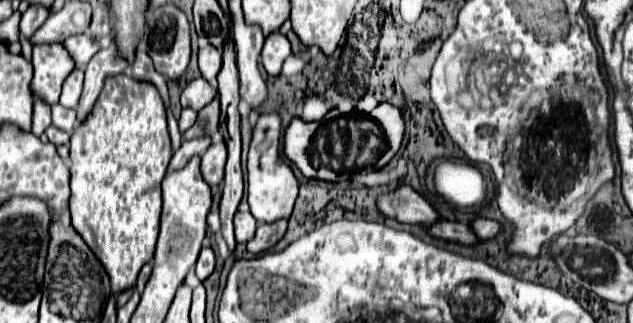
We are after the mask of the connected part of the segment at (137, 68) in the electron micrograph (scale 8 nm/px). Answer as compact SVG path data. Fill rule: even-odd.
M138 51L138 53L136 53L136 61L132 63L132 77L134 77L134 79L138 79L138 81L148 81L148 83L156 85L158 93L162 95L164 105L166 105L166 107L170 107L170 105L168 105L166 79L164 79L158 71L154 71L152 59L148 57L148 53L146 53L146 51Z

